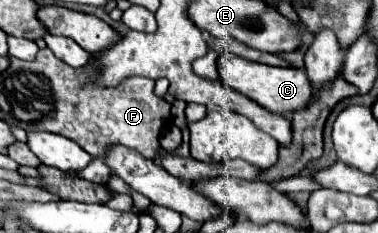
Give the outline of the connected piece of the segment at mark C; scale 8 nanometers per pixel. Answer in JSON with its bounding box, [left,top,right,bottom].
[217,53,311,113]

